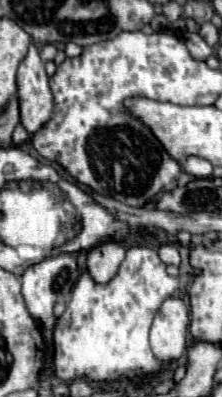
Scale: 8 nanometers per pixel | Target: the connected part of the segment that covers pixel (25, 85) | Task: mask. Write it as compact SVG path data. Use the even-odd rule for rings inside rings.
M31 43L27 57L17 71L17 95L21 107L21 125L35 135L53 115L53 93L45 73L45 63Z

